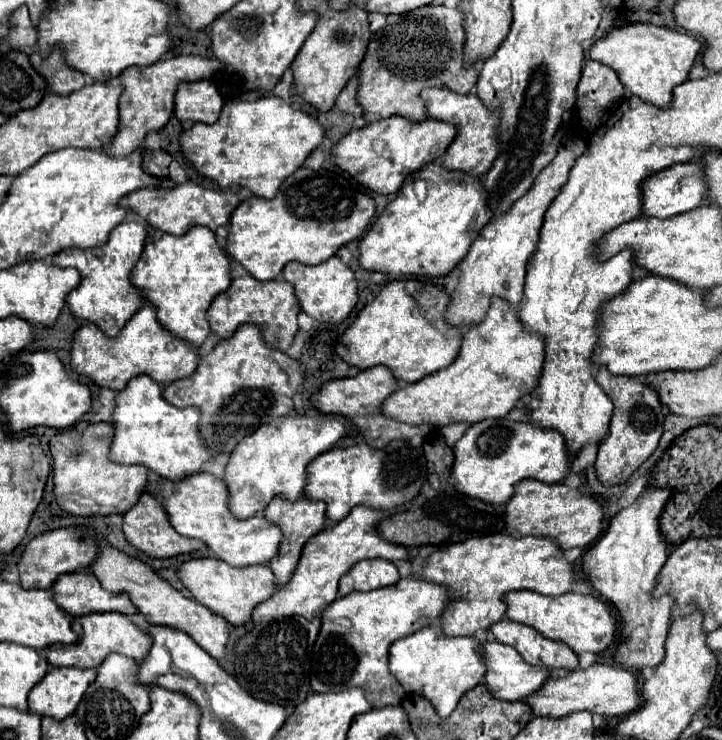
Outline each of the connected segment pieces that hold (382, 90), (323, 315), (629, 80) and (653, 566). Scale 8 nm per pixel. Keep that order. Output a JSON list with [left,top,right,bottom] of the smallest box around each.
[[356,5,478,123],[282,257,358,323],[588,23,700,107],[584,487,674,671]]

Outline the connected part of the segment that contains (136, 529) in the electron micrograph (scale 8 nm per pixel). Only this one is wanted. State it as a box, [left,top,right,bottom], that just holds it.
[122,493,204,557]

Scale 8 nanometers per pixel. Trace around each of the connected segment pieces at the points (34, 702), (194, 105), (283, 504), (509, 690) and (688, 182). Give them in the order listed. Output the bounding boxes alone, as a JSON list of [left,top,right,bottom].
[[28,669,96,721],[174,79,224,123],[264,497,326,585],[480,641,548,701],[642,163,706,219]]

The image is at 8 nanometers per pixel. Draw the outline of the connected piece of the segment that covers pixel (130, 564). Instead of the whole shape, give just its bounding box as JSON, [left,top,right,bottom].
[88,547,228,659]

